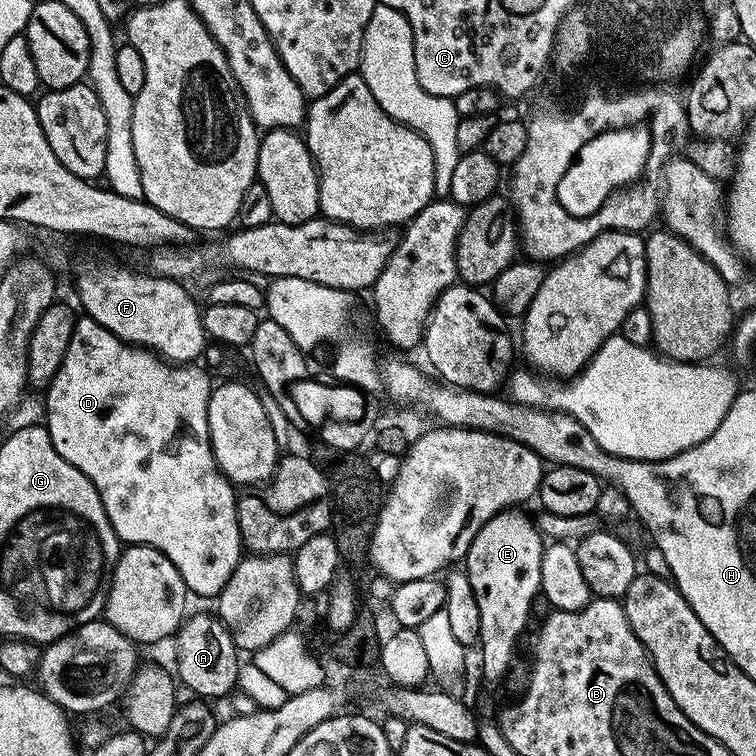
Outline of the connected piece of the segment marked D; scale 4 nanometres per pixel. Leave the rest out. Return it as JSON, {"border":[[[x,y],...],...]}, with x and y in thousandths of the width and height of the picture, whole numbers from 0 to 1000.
{"border":[[[106,421],[102,422],[98,431],[98,442],[93,442],[93,458],[87,463],[87,474],[82,474],[82,484],[77,489],[77,495],[71,495],[71,500],[63,508],[61,515],[63,525],[60,526],[58,534],[63,538],[61,565],[71,585],[71,595],[77,595],[77,601],[82,601],[82,606],[87,606],[87,611],[93,611],[93,616],[108,622],[108,627],[114,627],[114,632],[119,632],[119,638],[124,638],[124,648],[130,648],[130,653],[135,659],[140,685],[146,685],[146,696],[151,696],[151,706],[155,712],[165,721],[192,720],[220,733],[220,738],[225,738],[225,743],[230,743],[235,759],[241,759],[241,770],[246,770],[250,784],[255,790],[280,788],[280,791],[286,791],[299,775],[299,770],[304,770],[304,759],[310,759],[315,743],[320,739],[320,721],[315,701],[315,680],[312,679],[315,651],[307,636],[298,634],[291,619],[287,618],[280,601],[280,586],[275,578],[275,533],[280,525],[282,512],[283,503],[269,485],[261,484],[258,480],[230,481],[216,476],[214,472],[208,471],[204,466],[197,466],[193,460],[181,460],[177,455],[168,455],[164,450],[157,450],[155,444],[146,442],[146,437],[140,437],[140,431],[130,431],[130,426]]]}

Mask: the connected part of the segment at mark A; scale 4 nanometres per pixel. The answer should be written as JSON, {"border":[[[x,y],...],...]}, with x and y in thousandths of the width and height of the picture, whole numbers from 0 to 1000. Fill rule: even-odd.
{"border":[[[270,810],[262,811],[261,815],[250,813],[233,837],[230,851],[233,851],[231,893],[242,909],[245,905],[259,919],[255,922],[306,922],[313,914],[312,898],[320,873],[319,869],[312,869],[315,866],[312,851],[307,848],[300,828],[290,817],[284,813],[274,815]]]}

